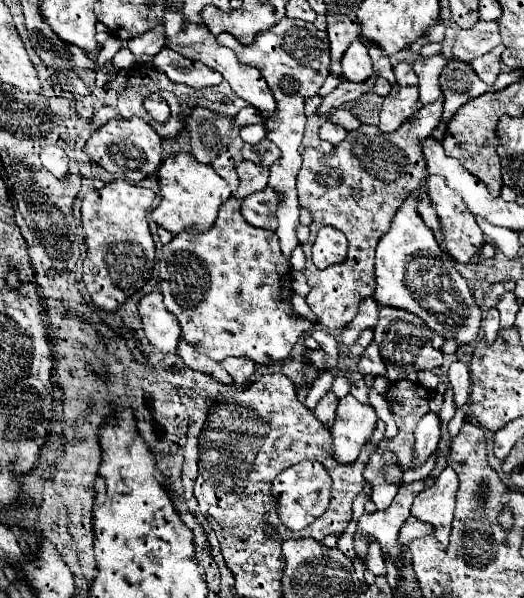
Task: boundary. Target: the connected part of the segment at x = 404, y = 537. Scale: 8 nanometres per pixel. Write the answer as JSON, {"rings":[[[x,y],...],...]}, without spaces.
{"rings":[[[409,517],[405,521],[405,525],[399,531],[399,545],[409,547],[409,543],[417,537],[425,537],[425,535],[433,535],[435,529],[431,523],[423,523],[423,521],[415,521],[415,517]]]}

